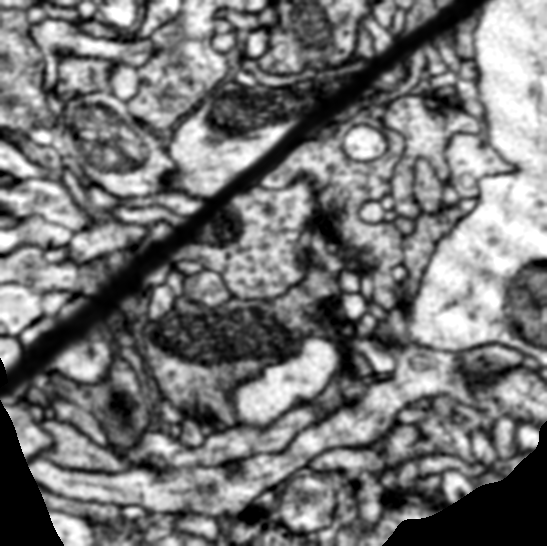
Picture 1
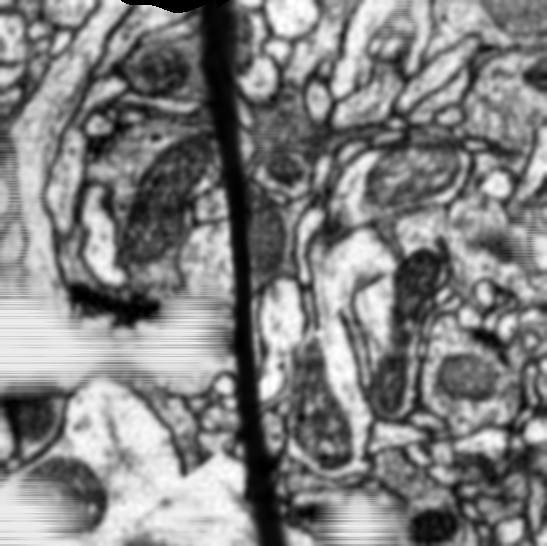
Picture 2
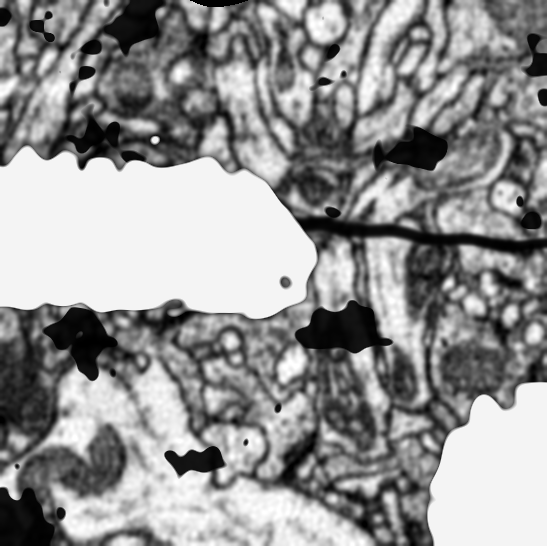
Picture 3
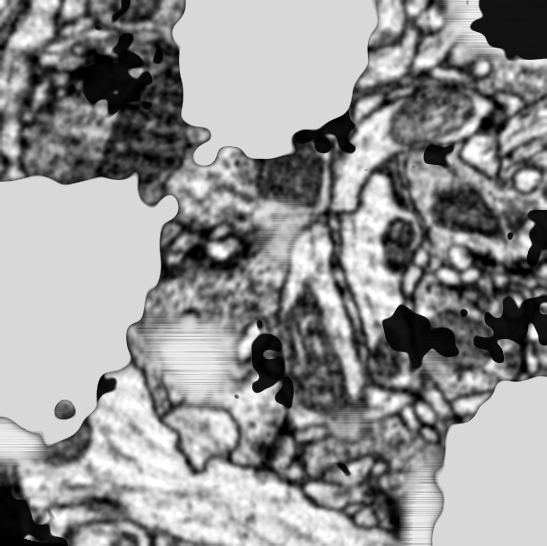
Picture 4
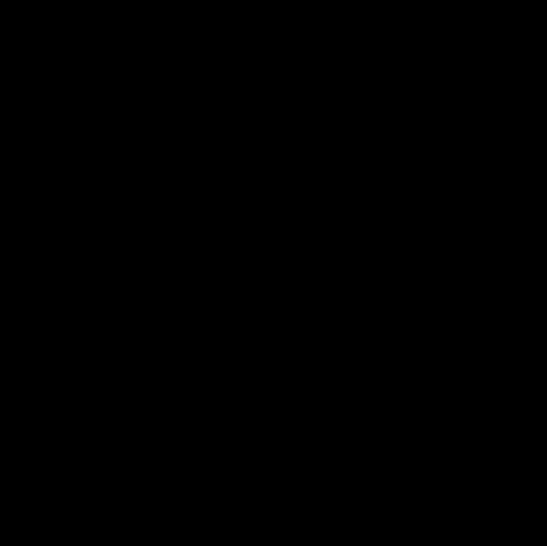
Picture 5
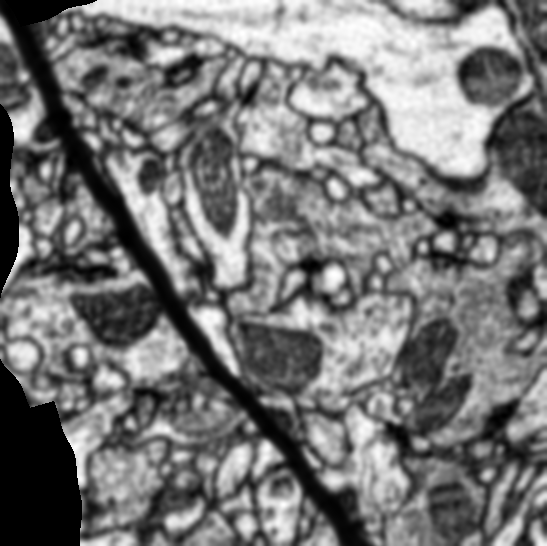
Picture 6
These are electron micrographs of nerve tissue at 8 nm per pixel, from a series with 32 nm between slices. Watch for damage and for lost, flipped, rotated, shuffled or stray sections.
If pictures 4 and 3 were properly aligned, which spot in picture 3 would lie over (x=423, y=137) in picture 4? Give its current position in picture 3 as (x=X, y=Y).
(x=452, y=181)

